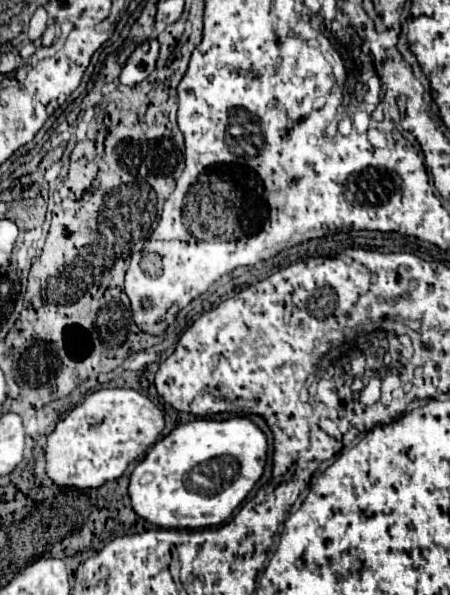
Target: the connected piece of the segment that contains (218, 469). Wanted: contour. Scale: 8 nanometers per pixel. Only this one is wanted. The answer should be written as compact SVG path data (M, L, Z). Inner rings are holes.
M234 416L226 420L196 418L176 426L166 438L158 440L150 454L146 454L130 476L130 500L132 508L144 520L162 528L206 528L226 522L240 502L248 496L254 484L264 474L268 458L268 438L266 434L248 418Z

